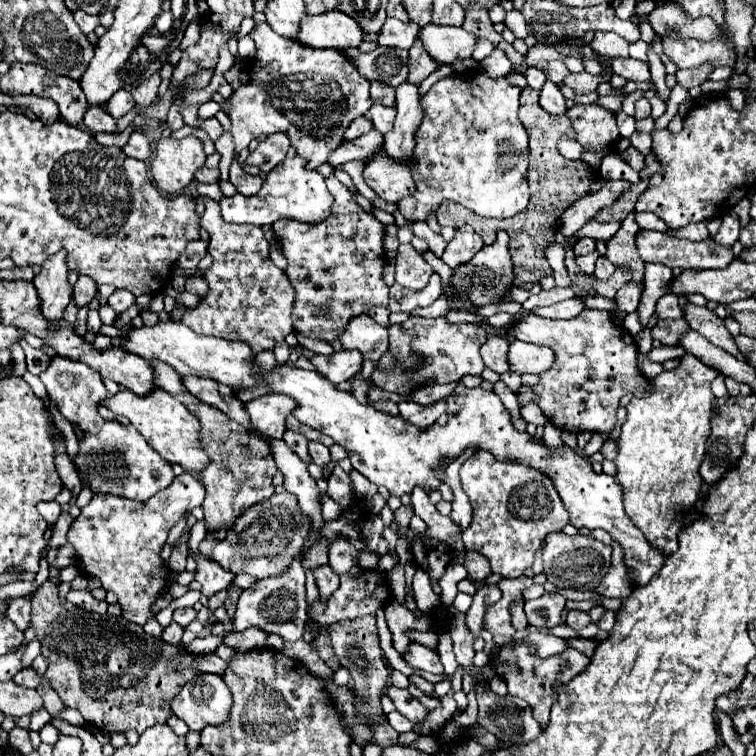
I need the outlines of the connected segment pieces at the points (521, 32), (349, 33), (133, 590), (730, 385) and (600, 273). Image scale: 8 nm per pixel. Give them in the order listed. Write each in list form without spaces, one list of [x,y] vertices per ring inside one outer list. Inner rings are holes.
[[[513,10],[507,14],[505,18],[505,26],[515,34],[515,38],[525,38],[527,36],[527,28],[525,28],[525,18],[521,12]]]
[[[341,10],[305,16],[299,28],[299,42],[309,48],[349,48],[359,46],[365,34],[359,22]]]
[[[189,472],[175,476],[167,488],[145,502],[127,500],[125,496],[93,494],[93,500],[81,510],[67,532],[67,542],[75,548],[79,574],[101,580],[105,590],[117,594],[123,618],[143,626],[147,620],[155,618],[153,604],[171,584],[171,570],[161,558],[167,534],[183,516],[191,516],[191,510],[201,506],[203,500],[203,484]]]
[[[725,378],[725,384],[727,384],[727,390],[729,390],[729,394],[731,394],[733,398],[751,394],[751,388],[749,388],[747,384],[743,384],[743,382],[737,382],[737,380],[733,380],[733,378]]]
[[[601,256],[599,260],[597,260],[597,264],[595,264],[595,272],[593,272],[593,276],[595,278],[599,278],[599,280],[607,280],[607,278],[611,278],[611,274],[615,272],[615,268],[613,268],[613,264],[605,258],[605,256]]]

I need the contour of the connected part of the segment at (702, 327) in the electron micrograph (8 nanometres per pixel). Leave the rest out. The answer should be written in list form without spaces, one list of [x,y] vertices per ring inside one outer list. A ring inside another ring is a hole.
[[[687,304],[683,314],[685,314],[683,318],[689,322],[689,326],[695,328],[701,336],[705,336],[711,344],[737,356],[737,360],[743,360],[743,352],[739,352],[739,348],[735,348],[735,340],[729,334],[729,330],[725,328],[725,320],[719,318],[713,310],[707,310],[705,306]]]

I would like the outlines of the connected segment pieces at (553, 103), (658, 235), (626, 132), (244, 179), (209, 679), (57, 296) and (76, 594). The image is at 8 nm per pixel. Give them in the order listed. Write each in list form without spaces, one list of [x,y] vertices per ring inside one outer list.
[[[547,80],[541,88],[541,108],[545,108],[547,112],[551,112],[553,116],[559,116],[559,114],[565,114],[567,112],[567,106],[565,106],[565,96],[561,94],[559,86],[553,84],[551,80]]]
[[[639,230],[635,236],[635,246],[639,250],[639,256],[645,262],[659,262],[669,268],[679,266],[683,270],[709,270],[709,268],[725,268],[733,260],[731,248],[719,246],[711,238],[707,238],[703,242],[691,242],[691,240],[681,240],[681,238],[675,238],[675,236],[669,236],[663,232],[655,232],[655,230]]]
[[[615,112],[615,118],[617,118],[617,124],[619,124],[621,136],[629,138],[635,132],[635,120],[633,120],[633,116],[627,116],[625,112]]]
[[[235,160],[231,168],[235,168],[235,170],[231,170],[229,180],[237,186],[237,192],[243,196],[255,196],[255,192],[259,192],[259,188],[261,188],[263,180],[259,176],[249,176],[243,170],[239,170],[239,160]]]
[[[199,674],[173,698],[171,710],[189,730],[201,732],[209,724],[223,724],[231,714],[231,692],[217,674]]]
[[[65,250],[57,252],[55,256],[49,256],[41,272],[33,278],[33,284],[39,292],[41,298],[41,312],[47,320],[59,320],[63,316],[65,306],[71,302],[71,284],[67,280],[67,260],[65,260]]]
[[[71,590],[71,592],[67,594],[67,600],[73,602],[75,606],[87,610],[87,612],[99,612],[99,614],[107,612],[107,602],[95,600],[89,590]]]

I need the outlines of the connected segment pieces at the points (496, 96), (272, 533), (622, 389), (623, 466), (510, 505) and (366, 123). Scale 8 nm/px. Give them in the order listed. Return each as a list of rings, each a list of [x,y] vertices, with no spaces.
[[[463,72],[439,80],[421,98],[421,108],[425,116],[415,136],[417,168],[413,170],[417,192],[407,200],[411,204],[403,206],[403,214],[407,214],[409,222],[419,222],[419,220],[425,222],[429,214],[437,212],[437,208],[445,200],[461,202],[465,208],[473,210],[483,218],[511,218],[523,208],[527,208],[529,148],[527,148],[527,132],[517,118],[519,92],[521,88],[511,86],[505,78],[489,78],[483,72]]]
[[[289,492],[273,494],[263,504],[247,508],[239,520],[225,532],[225,538],[217,538],[217,532],[207,532],[205,540],[199,544],[199,554],[215,560],[227,572],[249,574],[253,578],[267,578],[281,574],[293,560],[303,558],[303,542],[309,534],[309,520],[299,512],[295,496]]]
[[[585,310],[571,320],[547,320],[527,314],[515,324],[515,338],[549,346],[557,356],[553,368],[541,374],[541,382],[535,388],[525,386],[523,390],[539,396],[539,408],[559,430],[609,434],[615,426],[621,396],[645,390],[645,376],[637,370],[637,346],[627,330],[611,322],[609,312]]]
[[[685,354],[679,360],[675,370],[665,370],[659,376],[647,380],[647,394],[641,398],[631,398],[627,404],[627,422],[621,428],[621,436],[617,440],[619,454],[615,458],[617,464],[617,482],[623,486],[623,502],[625,512],[633,520],[633,524],[647,536],[647,540],[671,554],[677,550],[677,534],[681,532],[681,512],[693,508],[697,504],[703,480],[699,476],[699,464],[705,454],[705,440],[711,432],[711,420],[715,416],[715,396],[711,392],[711,382],[719,376],[717,370],[705,366],[695,356]]]
[[[477,450],[459,470],[461,486],[473,508],[473,522],[463,532],[467,550],[477,550],[491,560],[491,570],[505,578],[517,578],[533,564],[535,550],[549,532],[563,530],[569,514],[555,492],[551,478],[525,464],[495,460],[491,452]]]
[[[361,116],[361,118],[355,118],[349,128],[345,130],[345,140],[353,140],[353,138],[359,138],[361,134],[367,134],[369,130],[373,128],[371,120],[367,116]]]

